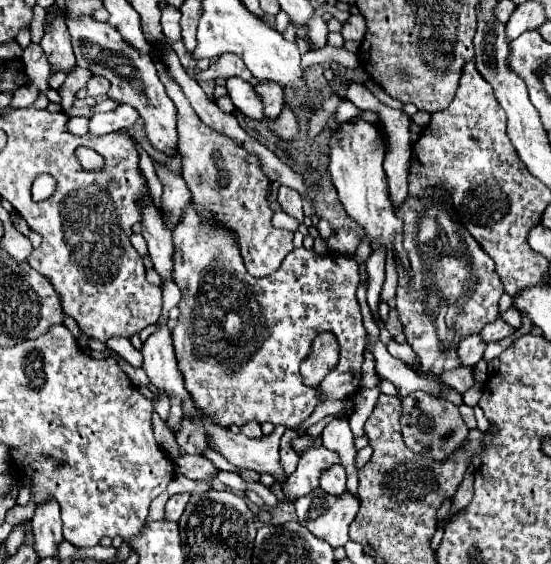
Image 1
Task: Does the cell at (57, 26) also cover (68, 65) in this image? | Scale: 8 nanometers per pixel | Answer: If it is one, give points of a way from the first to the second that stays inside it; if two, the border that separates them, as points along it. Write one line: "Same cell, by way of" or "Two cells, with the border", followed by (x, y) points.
Same cell, by way of (62, 46)

